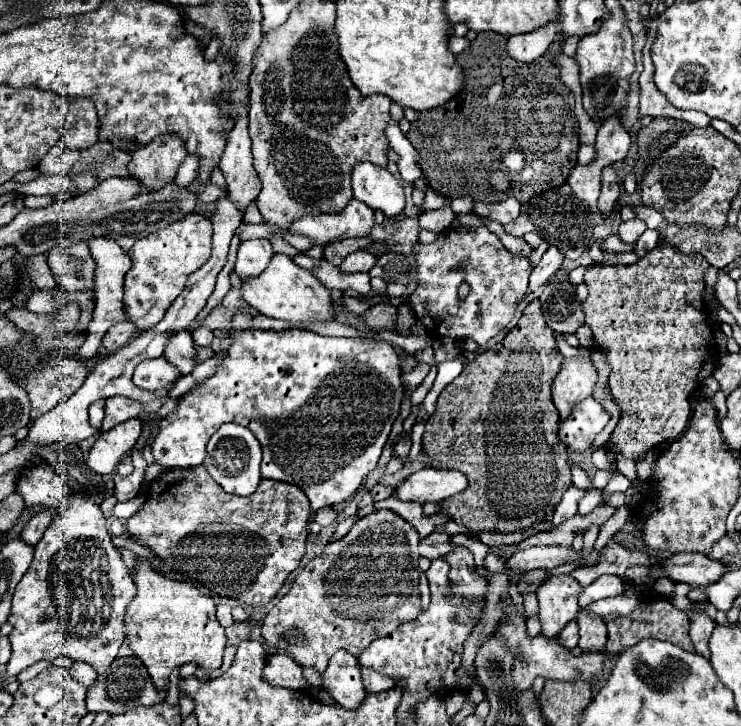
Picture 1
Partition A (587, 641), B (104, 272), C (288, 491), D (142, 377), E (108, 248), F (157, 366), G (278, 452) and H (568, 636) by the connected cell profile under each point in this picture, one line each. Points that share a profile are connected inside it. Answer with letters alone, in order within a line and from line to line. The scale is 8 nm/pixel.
A
B E
C
D F
G
H

